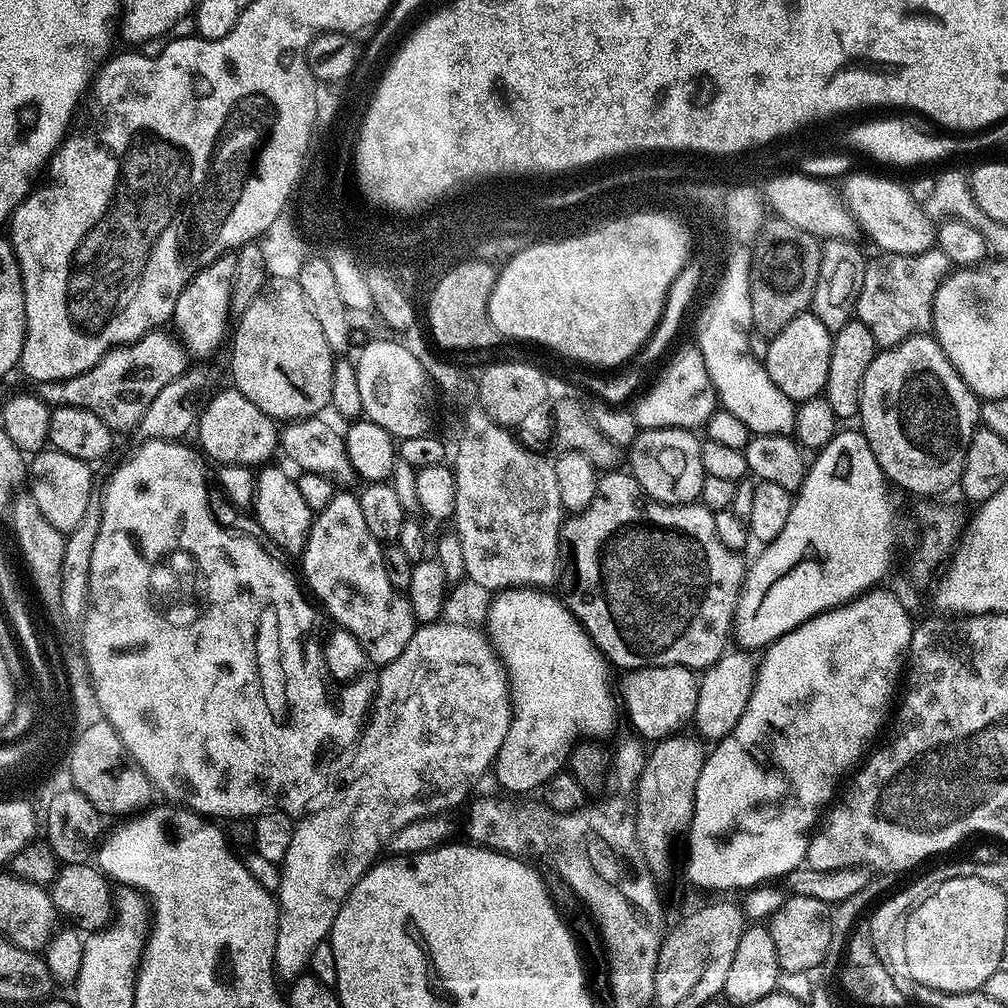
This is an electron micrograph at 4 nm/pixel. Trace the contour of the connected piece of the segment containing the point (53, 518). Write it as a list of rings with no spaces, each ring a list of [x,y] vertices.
[[[51,446],[45,447],[43,450],[35,453],[30,460],[30,476],[32,472],[32,485],[30,485],[30,491],[34,502],[38,502],[38,506],[42,510],[42,514],[46,514],[46,522],[50,522],[50,526],[54,526],[54,530],[63,532],[65,534],[72,533],[74,529],[82,522],[82,518],[85,517],[86,506],[89,505],[90,498],[94,493],[94,487],[92,487],[92,468],[93,465],[86,460],[79,460],[78,458],[70,458],[70,454],[62,454],[57,448]]]

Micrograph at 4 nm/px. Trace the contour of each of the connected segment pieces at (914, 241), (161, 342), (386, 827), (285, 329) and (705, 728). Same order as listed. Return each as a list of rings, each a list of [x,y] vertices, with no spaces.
[[[868,172],[845,175],[842,203],[851,213],[857,229],[865,232],[880,252],[918,254],[927,252],[936,242],[933,217],[927,216],[923,207],[913,198],[911,191],[884,176],[871,176]]]
[[[168,330],[148,332],[132,344],[120,344],[117,348],[111,348],[97,364],[90,366],[90,370],[72,376],[68,380],[47,381],[45,388],[48,389],[43,389],[42,392],[44,399],[52,406],[69,404],[75,408],[90,410],[94,414],[98,414],[98,418],[102,418],[106,422],[106,426],[117,433],[124,432],[127,428],[135,429],[143,415],[146,414],[147,407],[161,393],[162,388],[190,367],[188,348],[179,339],[172,340],[171,334],[166,331]]]
[[[433,622],[431,624],[420,624],[410,638],[406,650],[402,650],[402,654],[398,654],[398,658],[394,658],[394,662],[383,665],[379,672],[380,676],[375,677],[376,695],[370,708],[372,721],[369,724],[367,721],[363,725],[362,735],[355,745],[356,757],[352,760],[352,769],[348,772],[349,782],[344,788],[344,793],[329,808],[324,808],[321,812],[313,811],[310,814],[313,814],[313,816],[307,815],[304,818],[307,818],[306,820],[301,819],[299,821],[299,824],[293,830],[290,848],[286,851],[280,868],[281,886],[278,891],[280,917],[278,918],[278,934],[274,942],[272,967],[275,975],[281,981],[284,979],[285,982],[291,982],[296,977],[305,975],[310,962],[310,954],[314,954],[314,946],[323,944],[329,939],[334,926],[334,918],[338,918],[338,910],[342,906],[342,902],[346,902],[350,890],[366,875],[368,869],[377,863],[378,857],[381,855],[381,853],[379,854],[380,848],[382,852],[391,836],[398,834],[398,830],[402,830],[402,826],[410,826],[410,822],[418,822],[427,816],[438,816],[447,813],[449,811],[447,808],[456,808],[460,803],[463,805],[469,799],[468,791],[475,786],[476,779],[487,768],[489,771],[495,765],[496,751],[502,746],[502,742],[506,738],[506,730],[512,721],[512,693],[508,687],[508,669],[504,667],[504,661],[497,654],[491,639],[475,623]]]
[[[271,277],[235,321],[230,344],[231,340],[231,383],[262,414],[277,422],[304,420],[307,416],[320,416],[323,408],[331,405],[334,349],[326,342],[318,318],[314,318],[312,304],[299,279]]]
[[[748,650],[732,651],[725,651],[719,660],[703,669],[698,680],[700,689],[698,690],[698,706],[694,725],[696,724],[697,728],[695,731],[705,741],[709,740],[708,742],[722,739],[726,734],[730,734],[730,730],[734,730],[734,726],[738,726],[738,718],[742,718],[746,710],[746,702],[750,702],[750,694],[756,685],[757,657],[752,657],[755,655]]]

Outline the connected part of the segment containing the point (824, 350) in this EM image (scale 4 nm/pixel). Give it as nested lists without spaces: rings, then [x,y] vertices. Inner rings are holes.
[[[811,311],[803,312],[791,320],[781,332],[769,339],[769,350],[764,359],[764,369],[770,374],[770,382],[793,402],[809,400],[823,393],[826,374],[830,374],[830,350],[833,333]]]

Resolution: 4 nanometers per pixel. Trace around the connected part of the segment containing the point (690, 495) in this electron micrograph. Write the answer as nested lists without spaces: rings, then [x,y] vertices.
[[[678,427],[646,428],[637,433],[634,442],[626,450],[630,464],[628,470],[652,500],[660,504],[682,505],[695,503],[699,499],[705,475],[701,458],[702,442],[695,436],[691,429]]]

